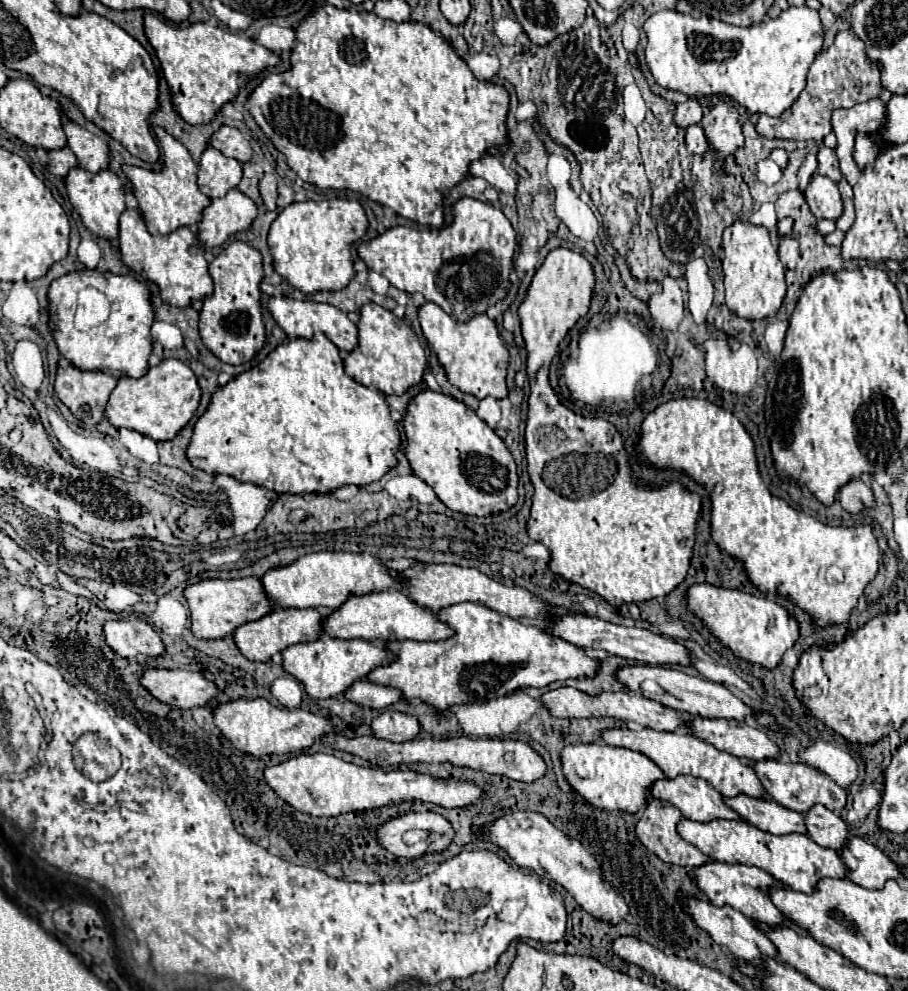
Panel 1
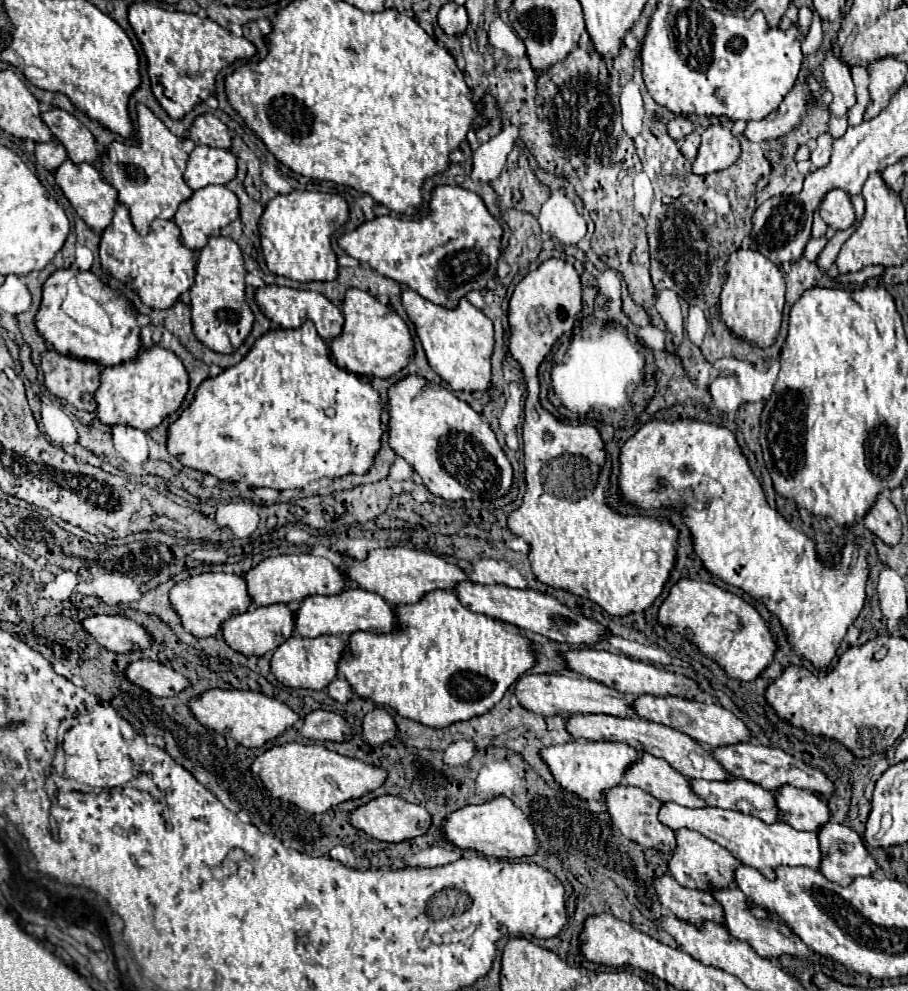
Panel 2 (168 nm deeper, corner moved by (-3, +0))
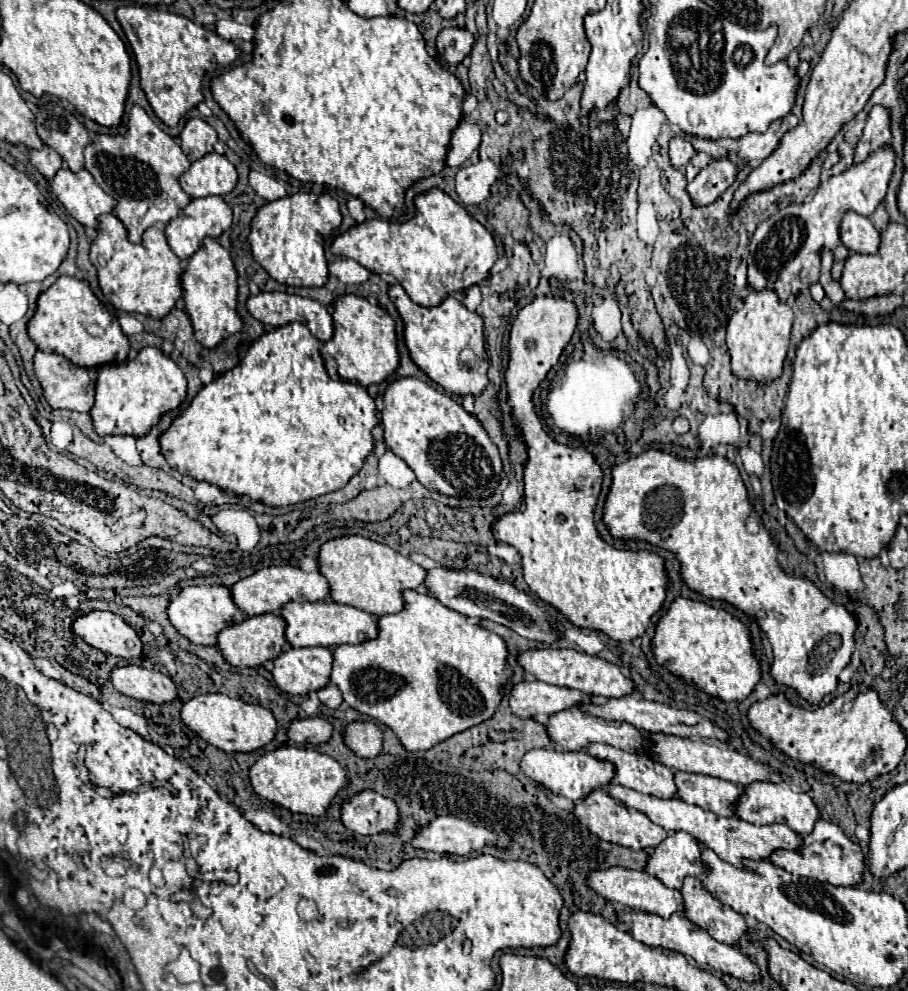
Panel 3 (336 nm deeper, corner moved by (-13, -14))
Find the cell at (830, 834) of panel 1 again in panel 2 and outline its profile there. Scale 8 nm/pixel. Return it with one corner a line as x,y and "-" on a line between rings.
788,784
780,786
780,790
774,792
774,798
780,810
780,820
796,830
816,832
824,822
830,820
828,806
810,790

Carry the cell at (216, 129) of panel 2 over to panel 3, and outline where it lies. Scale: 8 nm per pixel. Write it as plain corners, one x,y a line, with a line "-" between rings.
192,118
186,122
182,134
180,134
180,140
182,140
182,150
186,152
188,160
200,160
202,156
214,152
214,144
218,142
218,134
216,130
200,120
200,118

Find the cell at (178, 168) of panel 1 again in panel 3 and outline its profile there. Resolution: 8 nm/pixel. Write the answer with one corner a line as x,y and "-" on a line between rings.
134,106
128,116
128,132
124,136
96,136
92,144
84,150
86,158
86,170
94,176
94,180
100,184
100,188
114,196
118,200
114,214
124,222
128,230
128,238
134,244
142,242
142,234
150,226
166,226
170,220
174,220
182,208
190,204
190,196
180,186
180,176
190,168
190,160
180,148
180,142
172,136
168,136
164,130
160,130
150,116
144,112
144,108

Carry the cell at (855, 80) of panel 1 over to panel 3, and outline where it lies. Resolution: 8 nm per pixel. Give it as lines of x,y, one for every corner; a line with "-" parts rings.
794,114
784,116
782,120
776,120
774,124
770,124
770,128
762,134
746,134
742,136
740,142
740,158
748,160
750,164
758,164
762,160
766,160
780,144
782,136
798,126
798,118

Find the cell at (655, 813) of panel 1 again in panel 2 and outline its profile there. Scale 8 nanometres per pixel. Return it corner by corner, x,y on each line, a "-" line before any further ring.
614,786
614,788
604,790
602,804
606,806
606,812
608,812
610,820
614,822
614,826
628,840
638,842
644,848
656,848
656,850
666,852
666,854
670,854
676,848
674,832
658,820
658,808
660,808
662,802
656,800
656,798
652,798
648,792
636,790
634,786

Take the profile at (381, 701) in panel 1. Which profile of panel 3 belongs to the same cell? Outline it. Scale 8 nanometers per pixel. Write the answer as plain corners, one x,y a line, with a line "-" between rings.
328,684
324,690
318,690
318,698
328,708
340,708
340,704
344,702
342,694
338,692
338,688
334,684

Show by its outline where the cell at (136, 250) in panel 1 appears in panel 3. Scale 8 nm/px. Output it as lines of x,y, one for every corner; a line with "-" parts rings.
100,216
98,236
90,248
90,260
98,268
98,280
102,294
112,302
114,308
124,312
138,312
156,320
168,316
176,302
182,298
182,260
168,246
162,228
152,226
144,232
142,244
132,244
128,240
126,226
114,216

